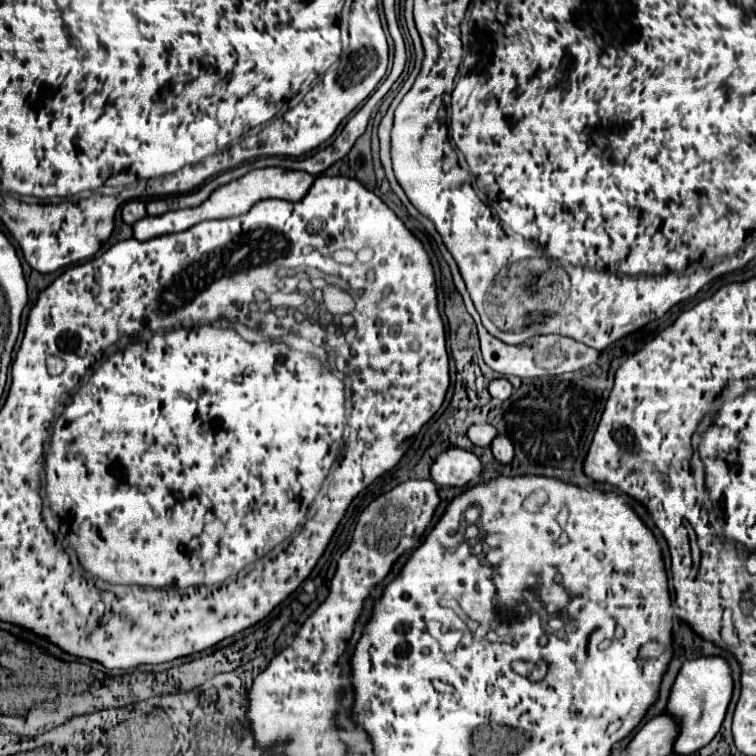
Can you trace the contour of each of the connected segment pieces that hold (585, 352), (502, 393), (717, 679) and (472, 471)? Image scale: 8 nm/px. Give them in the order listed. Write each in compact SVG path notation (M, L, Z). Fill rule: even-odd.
M473 311L471 313L475 323L477 323L477 331L479 331L479 339L481 339L481 353L483 353L483 361L497 373L501 375L517 375L517 377L525 379L541 379L541 377L555 377L567 371L579 371L591 363L595 363L599 359L599 351L591 349L571 337L561 337L561 335L539 335L539 337L531 337L529 341L521 343L521 345L507 345L499 339L495 339L493 335L487 333L487 329L481 325L479 315Z
M505 377L493 379L493 381L489 383L489 393L491 393L491 397L495 397L495 399L505 401L505 399L511 395L511 391L513 391L513 385L511 385Z
M715 655L715 657L699 657L693 661L685 661L675 679L667 703L667 711L673 713L681 723L681 735L679 741L675 741L673 751L681 755L691 755L701 747L709 745L709 741L721 729L731 697L733 697L733 671L725 657Z
M449 447L431 465L431 479L439 487L465 487L481 475L481 461L471 451Z

